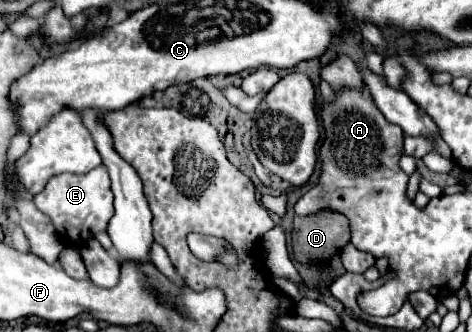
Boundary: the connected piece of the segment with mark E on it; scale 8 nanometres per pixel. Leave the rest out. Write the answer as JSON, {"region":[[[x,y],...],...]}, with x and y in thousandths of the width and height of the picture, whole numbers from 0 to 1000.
{"region":[[[220,497],[195,509],[178,527],[131,521],[131,527],[110,533],[102,545],[102,557],[93,563],[93,575],[85,575],[72,593],[72,611],[93,648],[106,654],[127,720],[153,726],[153,732],[136,732],[140,744],[174,744],[182,726],[203,714],[208,696],[225,696],[233,648],[242,642],[233,533],[229,533],[229,515]]]}

